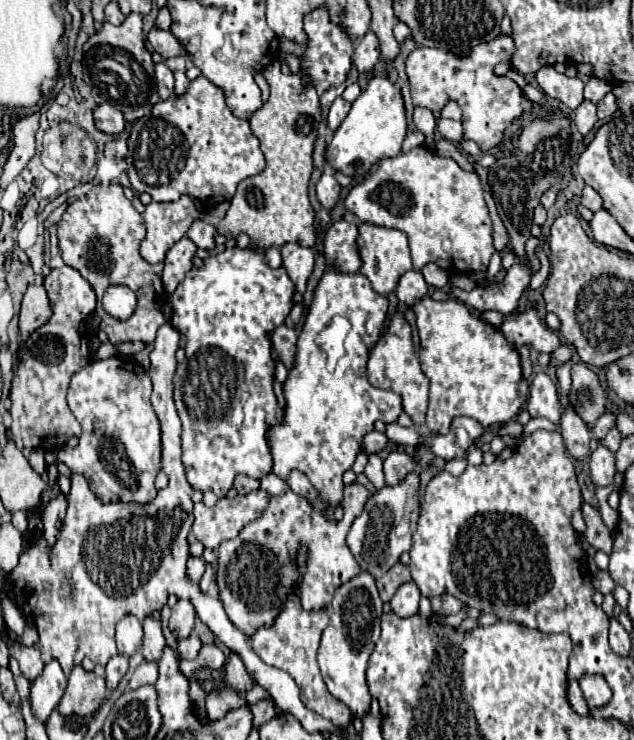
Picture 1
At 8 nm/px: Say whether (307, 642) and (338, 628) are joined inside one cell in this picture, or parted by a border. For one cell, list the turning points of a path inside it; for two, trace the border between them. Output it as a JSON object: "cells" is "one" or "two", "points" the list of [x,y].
{"cells":"two","points":[[329,610],[330,620],[327,629],[323,632],[318,651],[319,668],[329,692],[347,706],[350,711]]}

